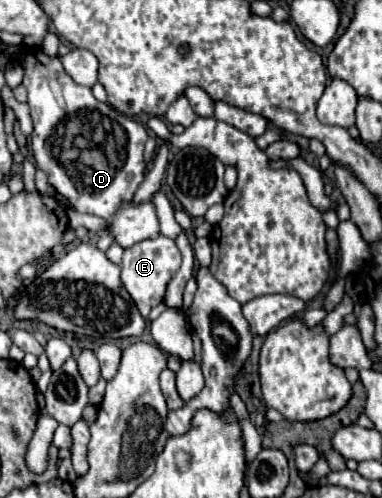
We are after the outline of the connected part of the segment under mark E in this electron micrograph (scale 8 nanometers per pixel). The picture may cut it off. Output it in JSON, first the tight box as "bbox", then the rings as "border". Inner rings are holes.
{"bbox":[121,235,181,319],"border":[[[159,235],[157,239],[141,241],[129,249],[125,249],[123,263],[121,263],[121,281],[123,281],[125,289],[129,291],[129,295],[133,297],[139,313],[145,319],[147,319],[149,311],[163,301],[165,287],[171,281],[171,277],[177,273],[179,265],[181,265],[181,253],[179,253],[175,241],[169,237],[163,237],[163,235]]]}

